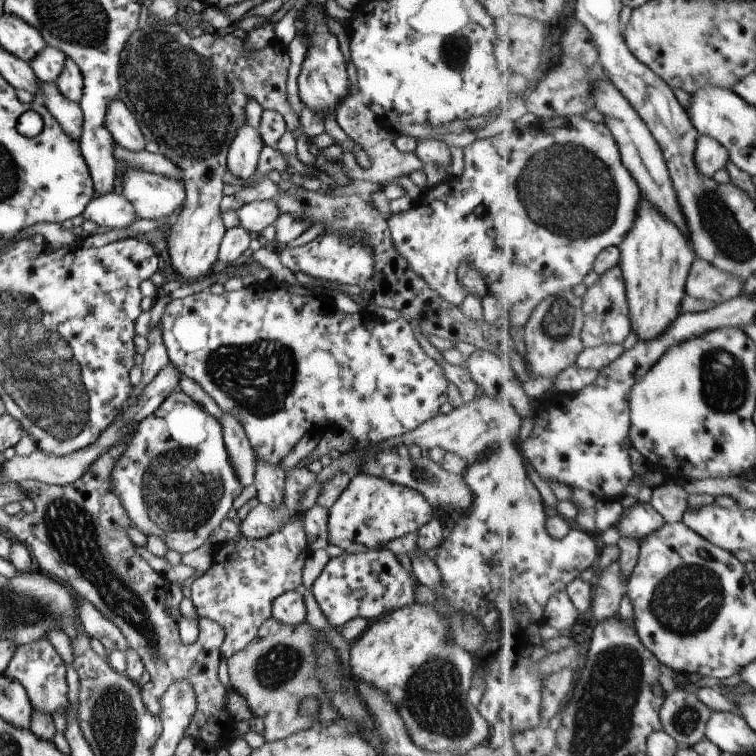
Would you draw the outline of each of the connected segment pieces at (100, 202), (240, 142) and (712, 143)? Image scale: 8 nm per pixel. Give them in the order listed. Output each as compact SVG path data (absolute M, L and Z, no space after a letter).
M119 189L94 198L86 206L82 216L85 220L111 230L124 230L140 219Z
M247 122L237 129L227 153L227 169L239 178L248 179L257 169L262 148L265 147L259 130Z
M702 135L697 149L697 168L702 175L713 178L731 162L730 152L716 138Z

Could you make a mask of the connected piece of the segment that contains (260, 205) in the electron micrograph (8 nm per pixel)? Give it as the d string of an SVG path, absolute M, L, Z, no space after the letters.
M272 199L246 203L236 212L238 225L256 237L259 237L261 231L272 225L280 216L280 212Z

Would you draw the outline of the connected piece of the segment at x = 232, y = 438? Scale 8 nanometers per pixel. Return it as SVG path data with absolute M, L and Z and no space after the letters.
M224 413L220 418L226 451L230 456L234 471L244 487L254 483L256 456L244 428L241 428L231 413Z

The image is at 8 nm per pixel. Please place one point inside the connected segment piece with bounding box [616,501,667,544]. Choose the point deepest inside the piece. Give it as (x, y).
(642, 521)

